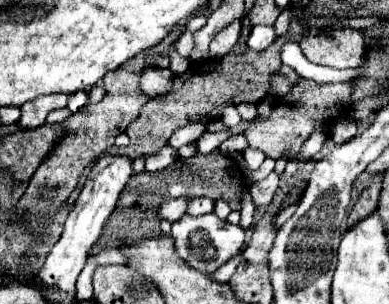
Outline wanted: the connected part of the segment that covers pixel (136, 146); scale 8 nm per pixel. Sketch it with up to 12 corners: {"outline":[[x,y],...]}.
{"outline":[[282,38],[194,64],[128,128],[148,158],[174,130],[212,120],[220,106],[256,102],[280,68]]}

